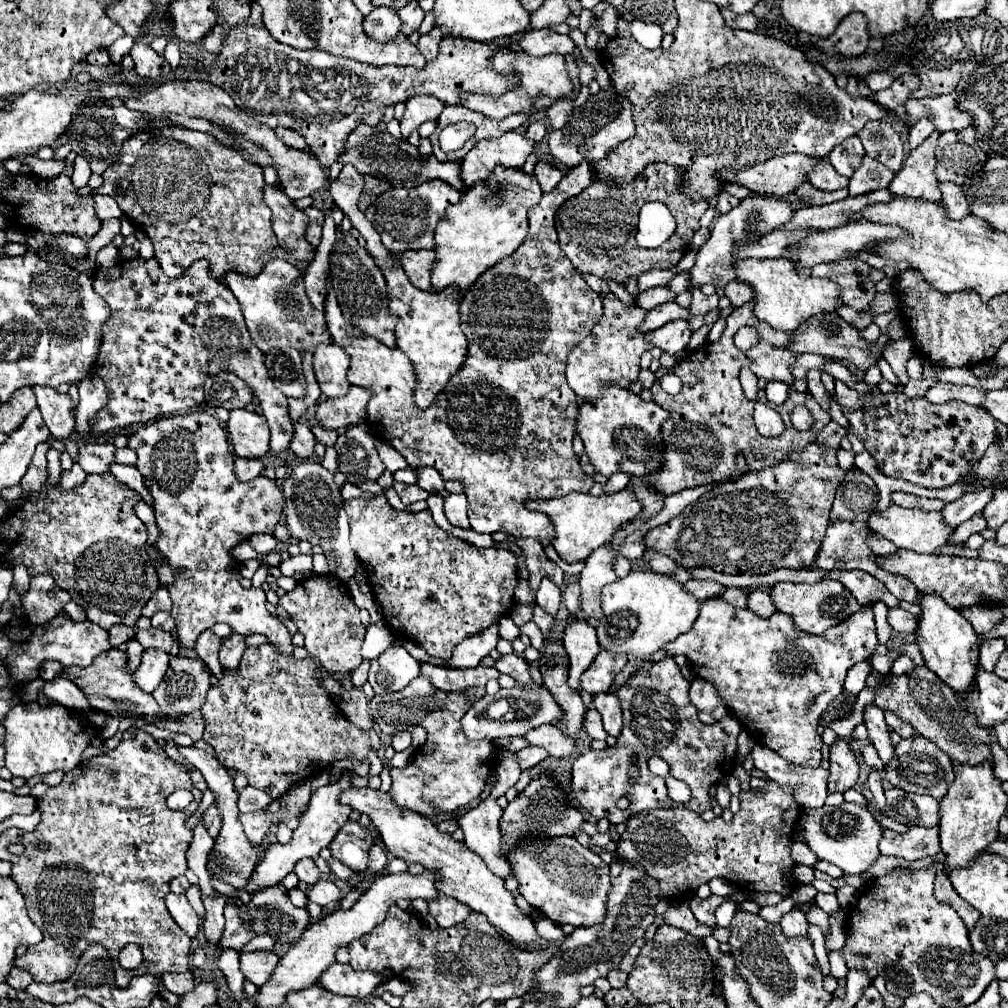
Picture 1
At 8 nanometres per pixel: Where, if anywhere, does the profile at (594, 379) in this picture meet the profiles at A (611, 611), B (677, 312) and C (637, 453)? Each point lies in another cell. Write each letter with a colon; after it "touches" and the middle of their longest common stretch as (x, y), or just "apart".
A: apart
B: touches (642, 323)
C: touches (602, 391)

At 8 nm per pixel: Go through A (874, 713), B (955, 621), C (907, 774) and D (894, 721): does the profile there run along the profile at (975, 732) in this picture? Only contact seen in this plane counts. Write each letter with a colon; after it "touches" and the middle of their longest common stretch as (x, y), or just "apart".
A: touches (878, 706)
B: touches (939, 678)
C: touches (936, 745)
D: touches (903, 718)

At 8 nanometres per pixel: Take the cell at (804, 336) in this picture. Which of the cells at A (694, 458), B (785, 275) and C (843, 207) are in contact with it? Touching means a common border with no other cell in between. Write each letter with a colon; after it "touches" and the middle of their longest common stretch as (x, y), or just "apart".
A: touches (790, 342)
B: touches (814, 315)
C: apart

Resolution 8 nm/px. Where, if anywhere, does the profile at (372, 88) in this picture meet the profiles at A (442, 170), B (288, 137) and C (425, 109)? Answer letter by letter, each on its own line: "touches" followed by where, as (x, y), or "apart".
A: touches (352, 132)
B: touches (296, 131)
C: touches (428, 95)

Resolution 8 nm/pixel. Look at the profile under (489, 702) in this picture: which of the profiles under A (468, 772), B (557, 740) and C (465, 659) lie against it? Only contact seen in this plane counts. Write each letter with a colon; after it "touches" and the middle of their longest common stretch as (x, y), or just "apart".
A: touches (465, 733)
B: touches (536, 726)
C: apart

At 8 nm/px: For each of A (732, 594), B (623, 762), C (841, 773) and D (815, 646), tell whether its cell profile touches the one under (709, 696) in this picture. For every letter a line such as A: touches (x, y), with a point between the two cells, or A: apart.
A: apart
B: touches (691, 699)
C: apart
D: touches (716, 691)

